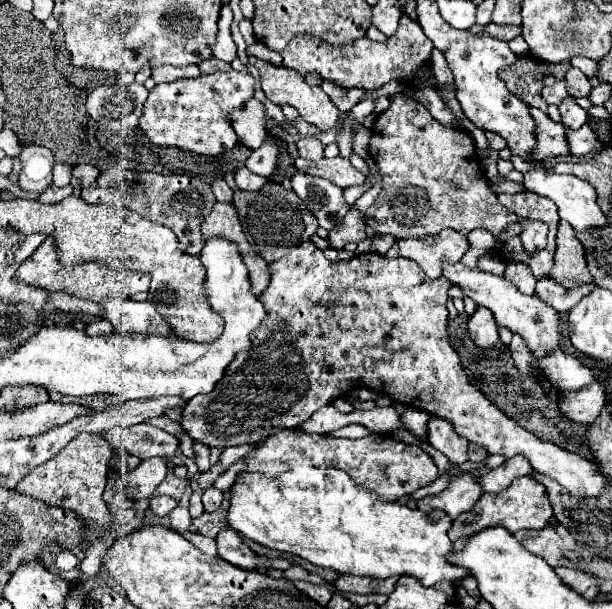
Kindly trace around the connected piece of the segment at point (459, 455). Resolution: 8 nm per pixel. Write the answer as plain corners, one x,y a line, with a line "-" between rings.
431,417
427,427
429,427
427,439
437,451
441,451
447,459
453,459
459,465
467,461
467,439
457,435
447,419

